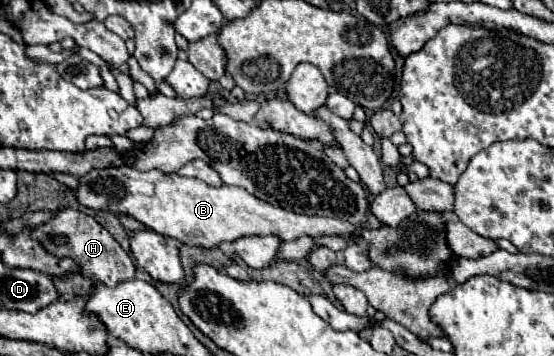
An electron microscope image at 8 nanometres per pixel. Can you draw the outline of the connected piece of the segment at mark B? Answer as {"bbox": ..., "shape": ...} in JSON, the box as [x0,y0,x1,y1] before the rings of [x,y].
{"bbox":[68,166,354,248],"shape":[[[112,166],[112,168],[96,168],[84,176],[78,176],[80,186],[68,188],[76,190],[76,200],[92,210],[108,210],[114,214],[126,214],[152,228],[154,232],[174,238],[188,246],[214,248],[222,242],[234,242],[242,236],[254,234],[278,234],[284,242],[292,242],[304,234],[322,236],[322,234],[338,234],[352,236],[354,226],[340,218],[324,218],[324,216],[304,216],[288,212],[280,206],[272,206],[256,196],[248,194],[244,188],[236,186],[220,186],[212,188],[196,178],[184,178],[178,174],[162,174],[158,170],[138,172],[130,166]]]}

